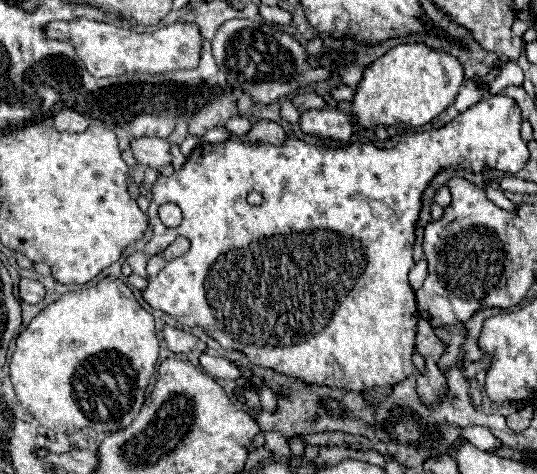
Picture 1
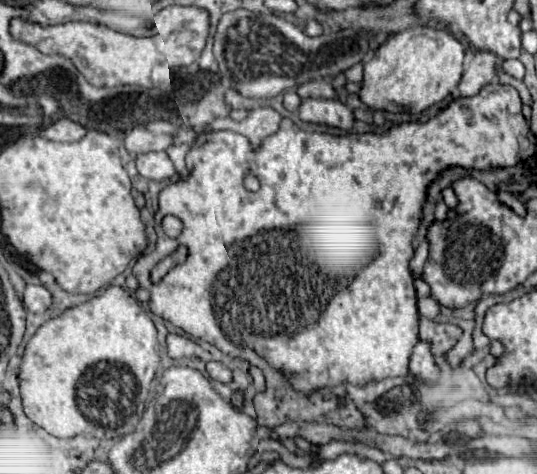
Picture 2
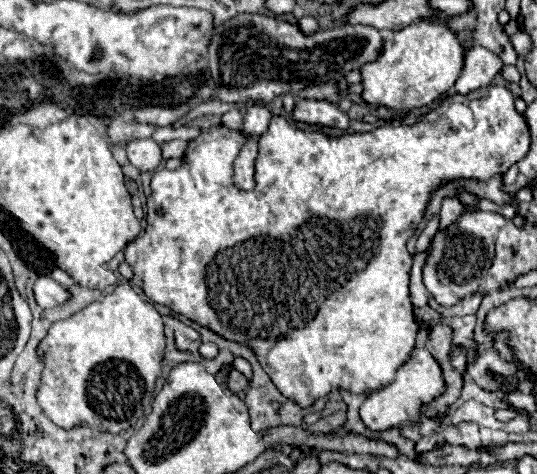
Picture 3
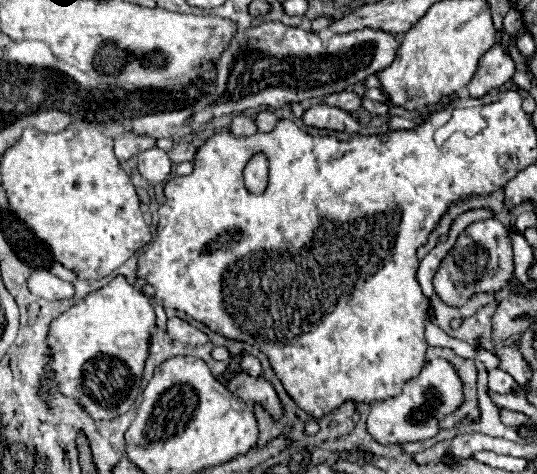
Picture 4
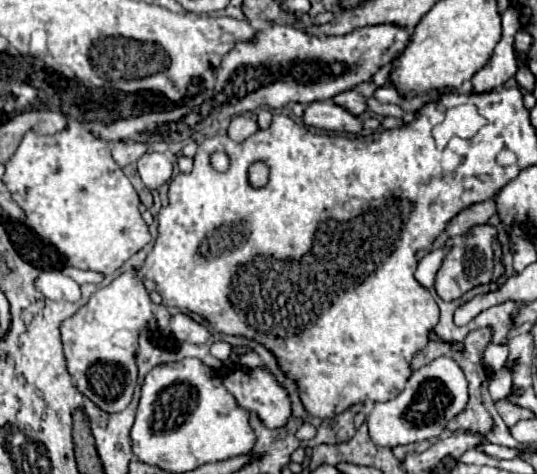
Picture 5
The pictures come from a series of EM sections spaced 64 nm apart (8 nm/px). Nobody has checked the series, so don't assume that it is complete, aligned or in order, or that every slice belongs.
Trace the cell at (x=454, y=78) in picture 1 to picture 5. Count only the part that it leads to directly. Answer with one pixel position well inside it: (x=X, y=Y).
(x=450, y=45)

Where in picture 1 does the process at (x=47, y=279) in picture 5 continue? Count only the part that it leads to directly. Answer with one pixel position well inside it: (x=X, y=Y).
(x=32, y=292)

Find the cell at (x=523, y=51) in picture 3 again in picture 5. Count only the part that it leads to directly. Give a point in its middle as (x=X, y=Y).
(x=523, y=40)

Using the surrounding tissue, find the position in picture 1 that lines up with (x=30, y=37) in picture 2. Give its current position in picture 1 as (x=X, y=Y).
(x=28, y=28)

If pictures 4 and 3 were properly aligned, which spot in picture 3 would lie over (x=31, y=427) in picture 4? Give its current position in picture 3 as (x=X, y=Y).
(x=40, y=434)

